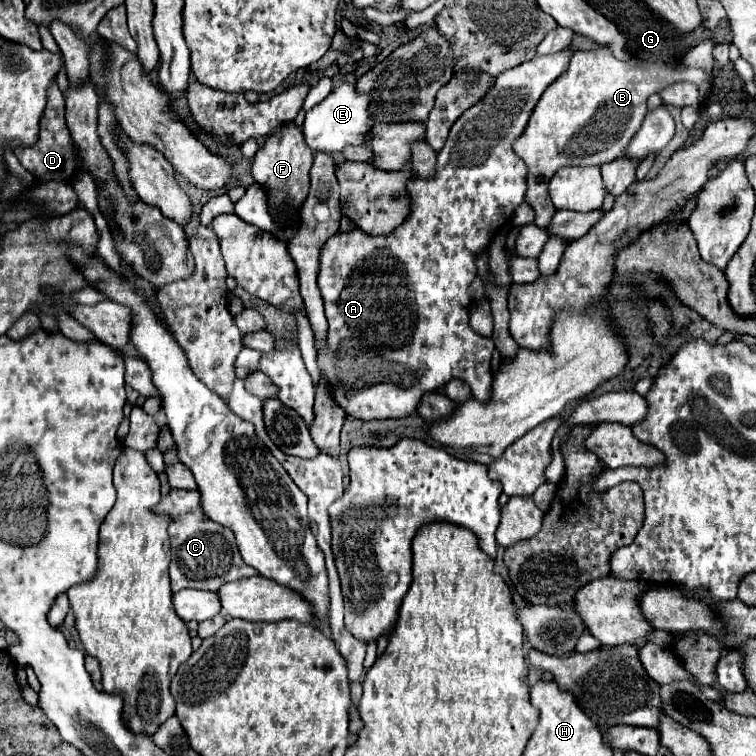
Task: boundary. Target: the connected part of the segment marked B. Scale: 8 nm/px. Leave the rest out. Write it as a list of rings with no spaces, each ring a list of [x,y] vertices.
[[[610,49],[576,51],[570,59],[568,71],[544,91],[524,133],[514,141],[514,153],[528,167],[528,189],[524,201],[536,213],[534,223],[546,229],[556,211],[554,205],[550,205],[548,181],[560,167],[588,167],[618,159],[644,121],[648,95],[678,81],[702,85],[708,78],[706,71],[686,68],[682,64],[640,61],[635,57],[620,61],[612,57]]]

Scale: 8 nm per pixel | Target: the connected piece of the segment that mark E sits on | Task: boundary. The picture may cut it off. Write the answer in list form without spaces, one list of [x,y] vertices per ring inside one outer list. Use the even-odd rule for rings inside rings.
[[[344,83],[336,91],[332,91],[322,103],[318,103],[306,113],[306,119],[300,129],[302,129],[306,145],[312,151],[334,153],[334,151],[342,151],[346,145],[368,145],[370,141],[368,131],[372,129],[372,125],[374,121],[368,113],[368,97],[358,95],[354,85]]]

